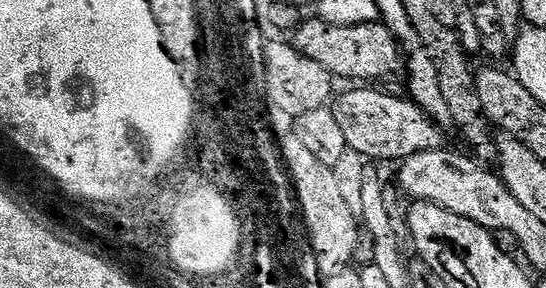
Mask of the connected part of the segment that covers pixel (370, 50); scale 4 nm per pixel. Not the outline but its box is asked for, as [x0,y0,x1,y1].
[292,19,404,83]

